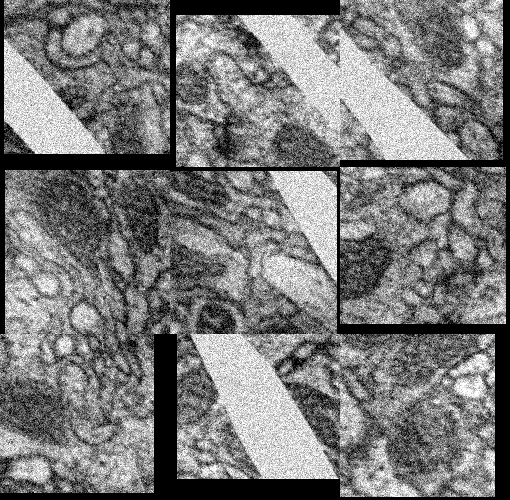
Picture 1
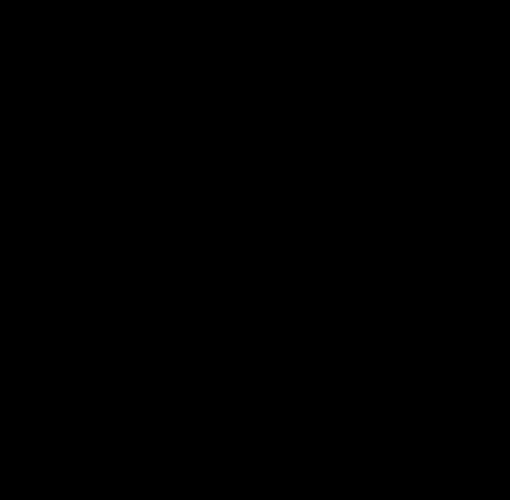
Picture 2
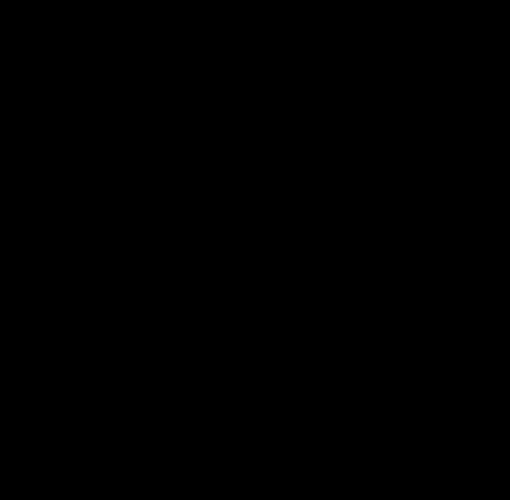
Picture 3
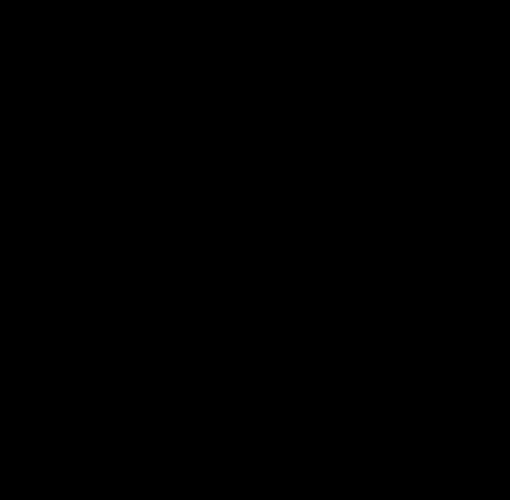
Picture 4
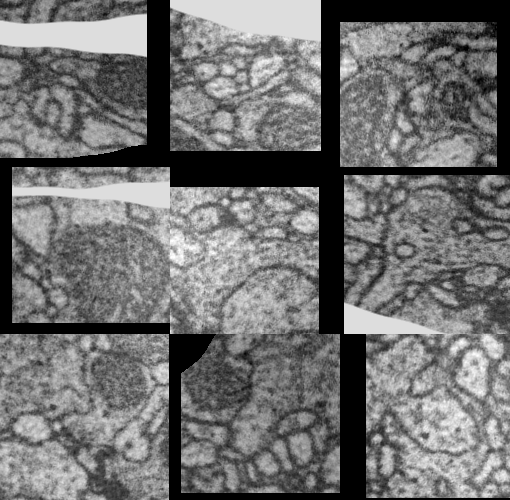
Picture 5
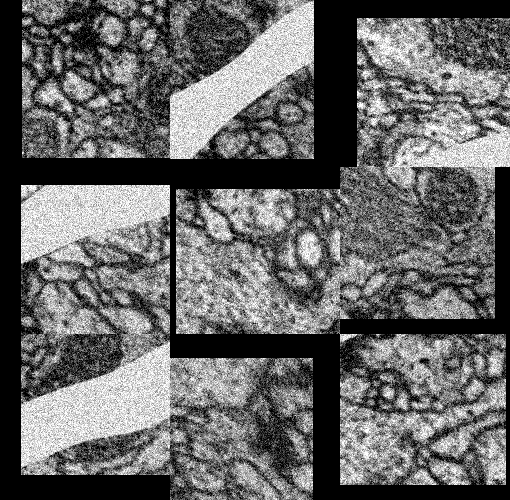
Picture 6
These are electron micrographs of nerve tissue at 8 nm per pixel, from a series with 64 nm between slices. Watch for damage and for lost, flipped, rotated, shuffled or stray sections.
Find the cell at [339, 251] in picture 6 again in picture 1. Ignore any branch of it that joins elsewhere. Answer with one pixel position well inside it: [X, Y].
[132, 51]

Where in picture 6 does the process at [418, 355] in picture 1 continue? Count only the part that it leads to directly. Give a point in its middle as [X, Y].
[94, 345]

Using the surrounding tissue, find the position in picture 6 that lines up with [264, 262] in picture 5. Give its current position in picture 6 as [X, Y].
[182, 408]

